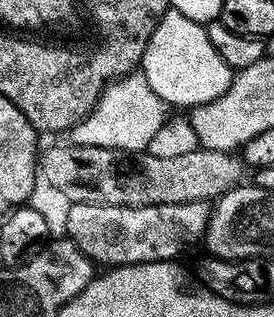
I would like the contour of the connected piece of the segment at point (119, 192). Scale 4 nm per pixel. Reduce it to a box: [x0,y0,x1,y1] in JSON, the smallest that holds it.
[28,145,244,221]

